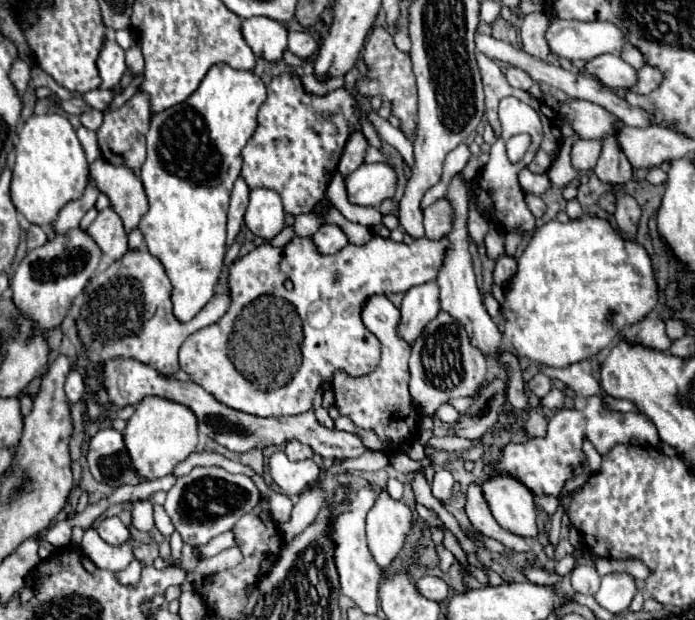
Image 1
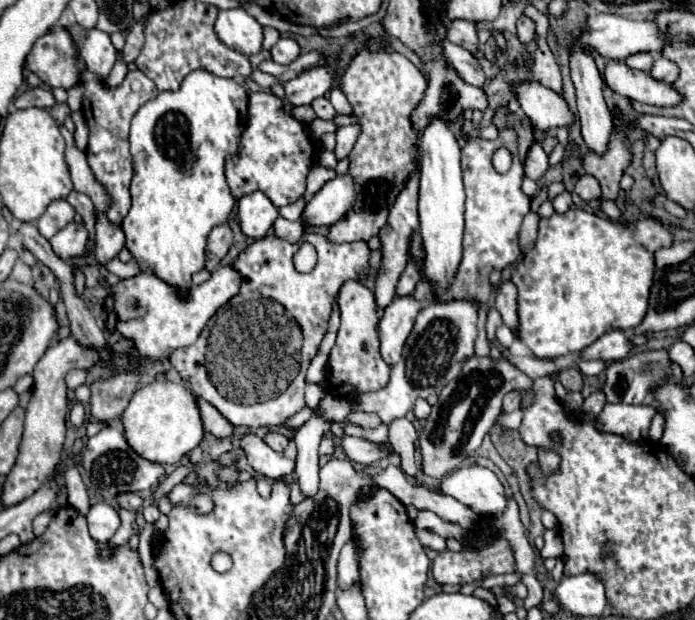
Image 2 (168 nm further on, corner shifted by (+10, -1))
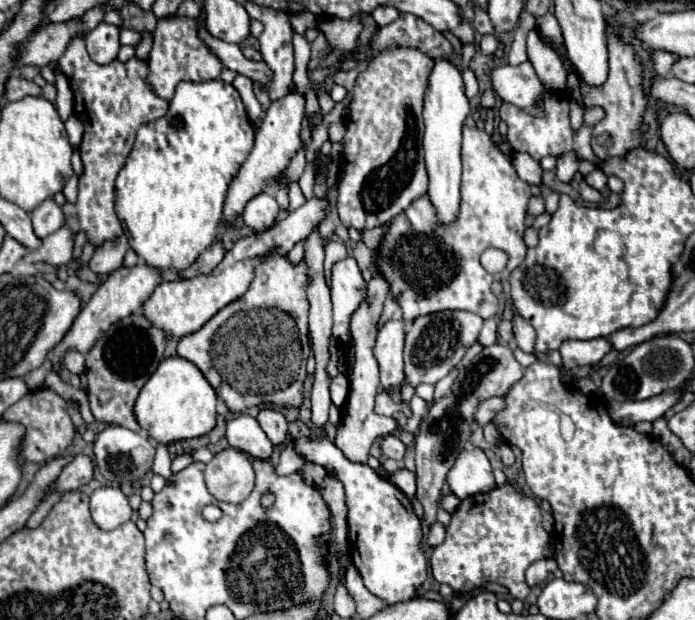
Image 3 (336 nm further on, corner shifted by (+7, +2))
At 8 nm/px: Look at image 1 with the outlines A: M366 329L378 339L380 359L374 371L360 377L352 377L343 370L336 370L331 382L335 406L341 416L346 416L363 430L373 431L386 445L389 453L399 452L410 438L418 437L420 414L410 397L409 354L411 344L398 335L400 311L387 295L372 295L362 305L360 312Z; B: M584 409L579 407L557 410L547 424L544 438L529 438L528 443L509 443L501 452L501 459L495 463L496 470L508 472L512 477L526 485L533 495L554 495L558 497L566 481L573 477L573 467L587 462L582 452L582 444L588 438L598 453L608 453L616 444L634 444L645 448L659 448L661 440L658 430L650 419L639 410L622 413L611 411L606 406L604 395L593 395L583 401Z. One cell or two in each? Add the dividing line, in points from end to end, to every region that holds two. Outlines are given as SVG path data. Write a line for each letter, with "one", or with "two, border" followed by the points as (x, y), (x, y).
A: one
B: one

